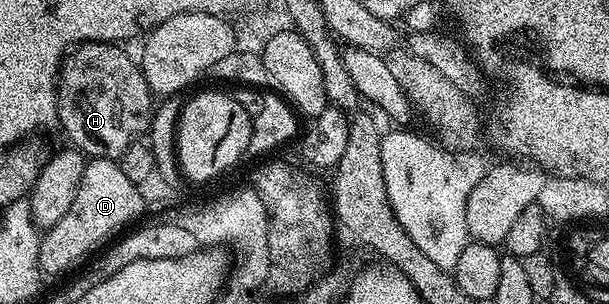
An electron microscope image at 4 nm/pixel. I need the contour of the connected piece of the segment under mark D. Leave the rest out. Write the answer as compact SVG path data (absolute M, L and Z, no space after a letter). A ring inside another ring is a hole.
M108 157L92 158L83 171L83 183L79 183L75 203L71 203L67 215L63 215L63 219L59 219L55 227L44 230L39 247L39 267L42 274L46 278L61 277L64 273L72 274L80 270L90 258L100 254L122 230L132 226L134 224L132 221L141 212L146 212L146 209L147 206L140 198L137 185L131 183L127 175L123 175L121 166L116 160Z

